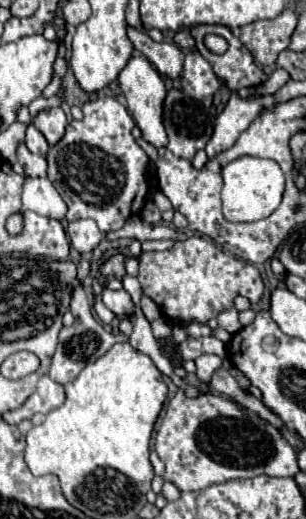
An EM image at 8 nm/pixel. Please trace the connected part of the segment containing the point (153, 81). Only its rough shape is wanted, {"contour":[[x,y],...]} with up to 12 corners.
{"contour":[[145,57],[119,73],[127,109],[157,149],[165,147],[167,89]]}

